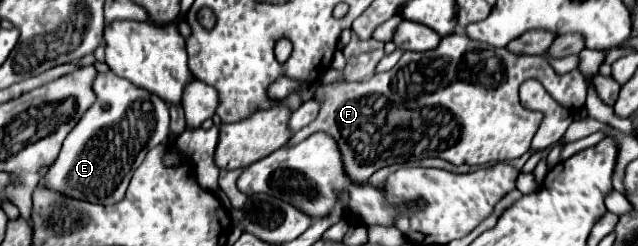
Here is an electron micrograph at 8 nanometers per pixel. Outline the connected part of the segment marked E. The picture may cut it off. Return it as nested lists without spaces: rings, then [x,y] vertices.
[[[98,73],[94,81],[94,91],[98,95],[96,103],[86,111],[86,115],[70,131],[58,159],[48,167],[46,175],[42,175],[40,185],[72,199],[82,199],[98,205],[114,205],[124,197],[128,183],[132,179],[132,173],[134,169],[140,167],[146,153],[168,139],[170,115],[168,115],[168,105],[162,99],[158,99],[146,89],[132,85],[128,79],[122,79],[114,73]]]

